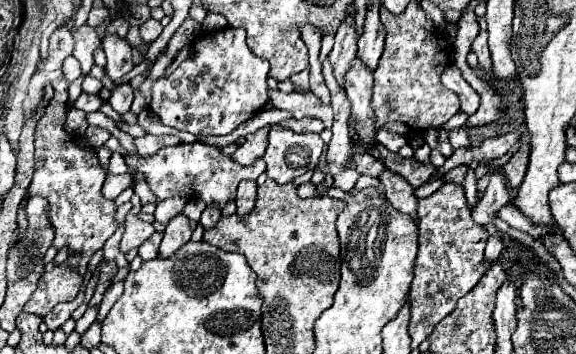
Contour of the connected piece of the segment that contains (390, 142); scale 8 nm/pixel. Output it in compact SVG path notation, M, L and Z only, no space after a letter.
M379 129L379 133L377 133L377 141L379 141L381 145L385 145L391 153L399 153L399 149L401 149L403 145L407 145L407 139L409 139L409 137L406 134L389 133L389 131L385 131L385 129Z

